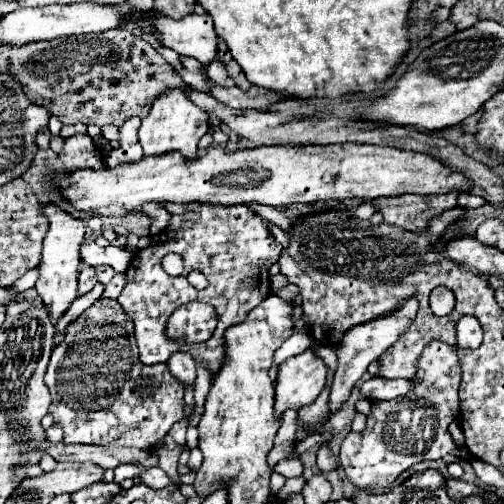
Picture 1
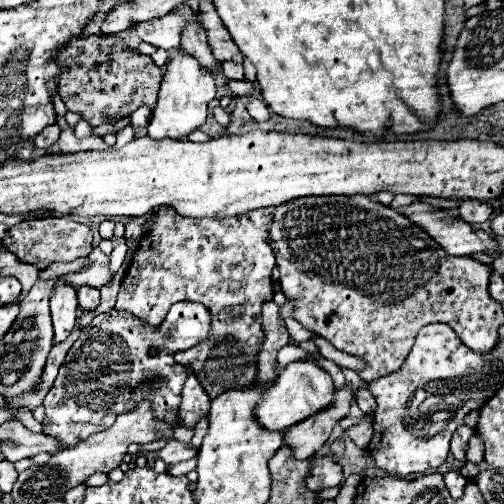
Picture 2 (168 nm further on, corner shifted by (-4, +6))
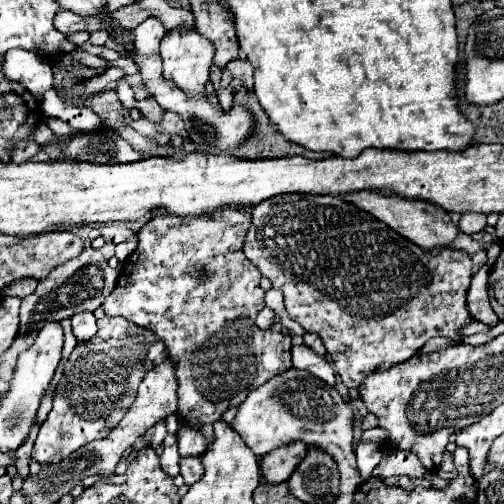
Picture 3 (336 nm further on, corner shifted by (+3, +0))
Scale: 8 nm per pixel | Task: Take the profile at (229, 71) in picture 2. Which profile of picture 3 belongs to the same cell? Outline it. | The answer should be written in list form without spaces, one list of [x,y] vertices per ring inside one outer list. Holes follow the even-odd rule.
[[[236,58],[236,60],[226,64],[226,70],[232,74],[234,80],[242,80],[244,86],[248,86],[248,88],[252,86],[252,66],[250,66],[248,60]]]

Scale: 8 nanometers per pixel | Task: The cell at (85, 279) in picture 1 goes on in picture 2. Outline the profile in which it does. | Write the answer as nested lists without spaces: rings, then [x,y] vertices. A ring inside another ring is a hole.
[[[81,286],[77,292],[77,300],[79,308],[83,308],[85,312],[95,312],[99,306],[99,290],[91,286]]]

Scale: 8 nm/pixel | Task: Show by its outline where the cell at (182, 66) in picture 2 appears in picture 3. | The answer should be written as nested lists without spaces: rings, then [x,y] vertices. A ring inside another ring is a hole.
[[[174,28],[166,32],[164,42],[160,44],[160,58],[164,66],[164,78],[172,80],[186,96],[198,96],[206,92],[206,84],[210,80],[210,66],[212,66],[214,46],[200,38],[194,28]]]

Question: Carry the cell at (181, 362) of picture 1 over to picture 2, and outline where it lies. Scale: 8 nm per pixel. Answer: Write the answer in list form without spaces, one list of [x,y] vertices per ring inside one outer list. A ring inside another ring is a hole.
[[[189,370],[189,378],[183,386],[183,400],[179,406],[179,422],[187,428],[195,428],[195,424],[207,416],[209,412],[209,398],[203,392],[197,376]]]

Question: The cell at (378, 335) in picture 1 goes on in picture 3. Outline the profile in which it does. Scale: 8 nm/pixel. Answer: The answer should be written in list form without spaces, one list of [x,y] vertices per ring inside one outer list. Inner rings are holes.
[[[300,440],[274,448],[260,460],[264,482],[280,484],[280,482],[288,480],[290,474],[294,472],[294,468],[306,458],[306,454],[308,454],[308,444],[304,444]]]

